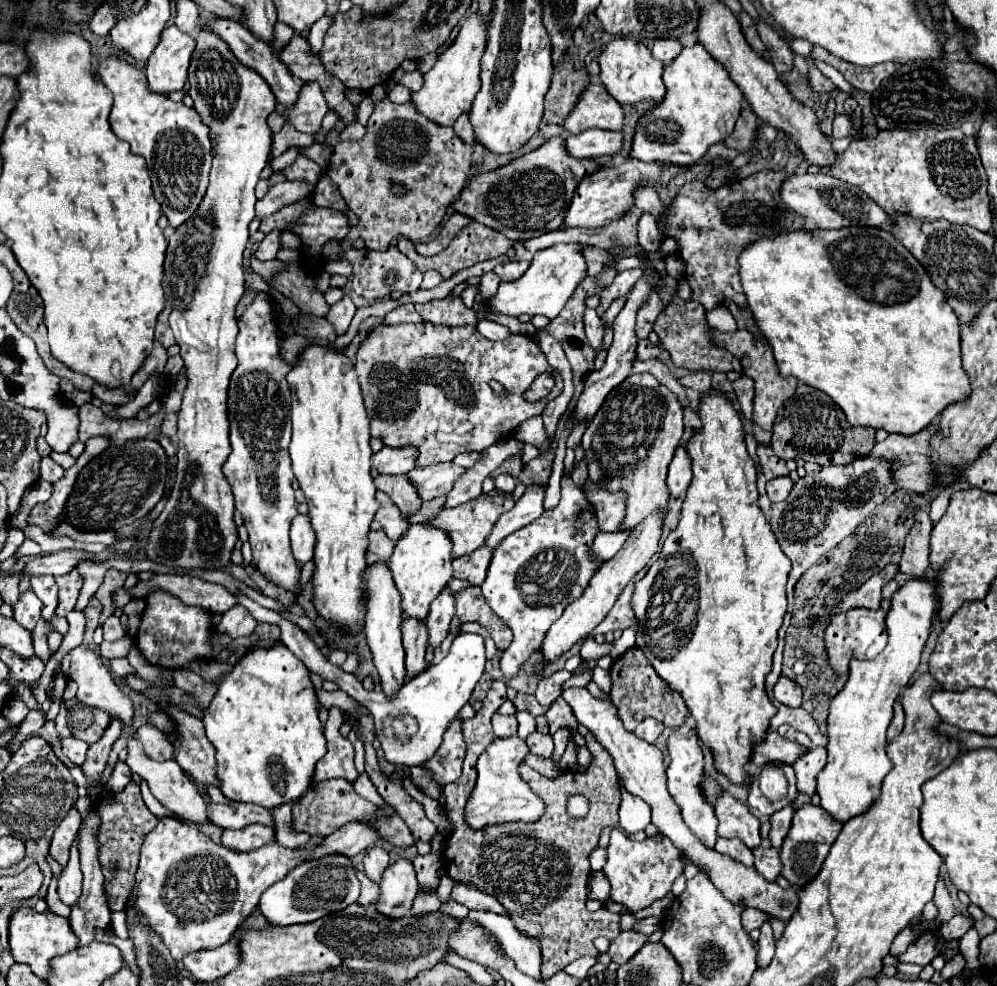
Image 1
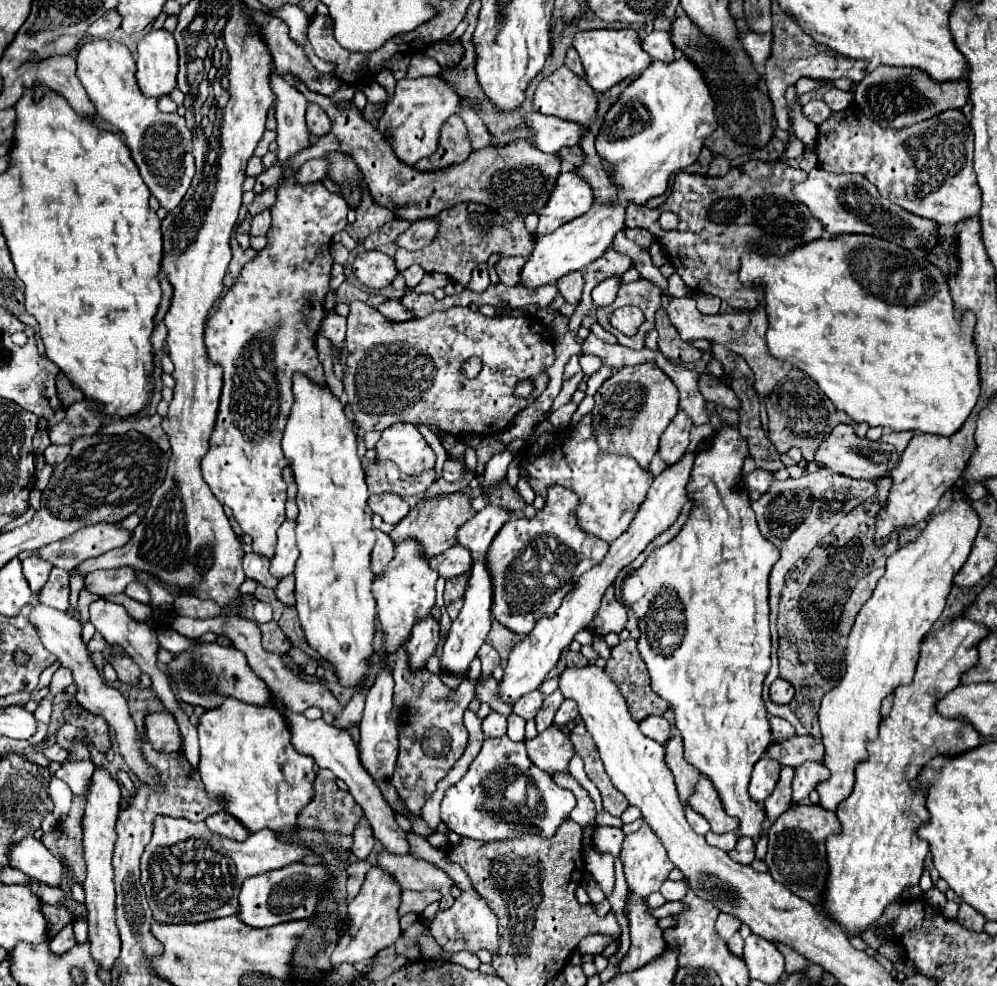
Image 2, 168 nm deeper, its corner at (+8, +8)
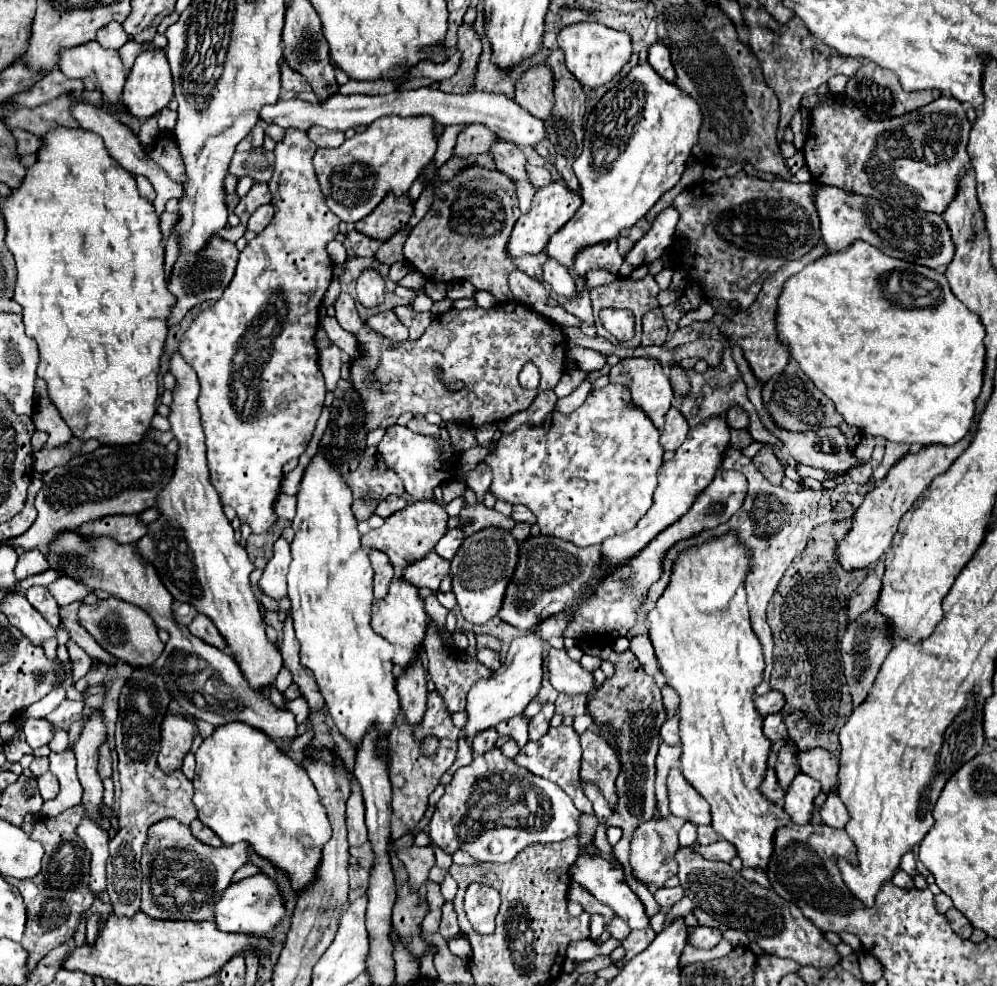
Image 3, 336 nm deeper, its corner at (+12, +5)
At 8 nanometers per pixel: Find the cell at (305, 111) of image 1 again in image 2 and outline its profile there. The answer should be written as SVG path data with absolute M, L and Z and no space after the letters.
M314 103L308 105L308 111L306 111L306 123L308 123L308 129L314 137L324 137L330 133L332 129L332 121L328 119L328 115Z

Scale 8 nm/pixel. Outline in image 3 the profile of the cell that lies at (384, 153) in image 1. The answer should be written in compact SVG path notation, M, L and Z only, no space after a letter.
M470 124L458 134L452 156L454 158L468 158L468 156L474 156L474 154L484 154L484 152L488 152L488 148L492 146L492 142L496 138L498 136L494 132L490 132L486 126Z

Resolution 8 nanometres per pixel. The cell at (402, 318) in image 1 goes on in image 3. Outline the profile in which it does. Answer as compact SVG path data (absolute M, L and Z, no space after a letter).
M392 310L388 312L380 312L380 314L374 314L366 320L366 324L376 330L378 334L390 338L392 342L402 342L408 338L408 328L396 318L396 314Z

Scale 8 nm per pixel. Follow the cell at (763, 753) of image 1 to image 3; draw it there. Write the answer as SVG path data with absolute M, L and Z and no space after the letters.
M824 748L806 750L806 752L800 750L796 756L800 762L800 772L820 780L822 790L826 794L838 786L838 760L834 760L828 750Z

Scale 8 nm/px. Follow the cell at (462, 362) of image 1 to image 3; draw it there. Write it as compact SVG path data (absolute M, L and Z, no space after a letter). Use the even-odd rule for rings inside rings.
M342 292L334 304L336 308L336 320L340 326L348 332L352 332L358 340L360 356L350 362L350 382L354 390L360 394L360 400L364 404L364 428L366 432L372 432L376 428L388 428L394 426L400 414L412 412L416 414L428 414L438 412L442 420L446 422L460 422L468 424L472 428L480 428L484 424L494 424L500 420L510 418L516 412L526 410L538 392L550 390L556 386L560 376L564 374L566 366L566 336L556 328L550 326L542 314L528 310L526 306L520 306L520 302L502 302L496 304L490 310L484 308L468 308L468 310L448 310L444 314L438 314L432 324L426 328L426 332L416 340L404 340L400 346L392 346L388 338L380 338L374 330L368 330L368 324L360 318L356 310L356 300ZM526 362L534 362L540 366L540 386L536 390L524 390L518 384L518 374ZM462 380L464 388L450 390L450 384Z

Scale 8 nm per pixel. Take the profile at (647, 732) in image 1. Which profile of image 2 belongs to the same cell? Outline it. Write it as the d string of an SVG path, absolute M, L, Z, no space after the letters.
M650 715L648 719L644 719L640 723L640 729L646 737L650 737L662 745L670 739L670 723L662 715Z

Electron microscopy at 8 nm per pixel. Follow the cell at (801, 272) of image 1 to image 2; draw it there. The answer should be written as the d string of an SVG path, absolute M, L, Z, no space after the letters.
M840 235L840 239L830 239L830 241L818 239L810 245L798 247L796 251L790 251L786 257L774 257L774 255L762 257L758 253L748 253L742 259L740 281L750 289L754 287L764 289L766 313L770 321L768 333L766 333L770 353L782 361L792 363L794 367L802 369L808 377L812 377L820 385L820 389L826 393L826 397L834 403L834 407L844 411L854 421L864 421L870 427L886 427L890 431L922 431L932 435L954 435L964 425L970 411L974 409L980 395L978 355L976 355L976 343L974 343L976 315L972 311L966 311L966 315L960 321L956 321L954 301L950 297L946 275L938 267L932 267L932 263L924 259L922 253L904 251L902 247L884 243L882 239L876 239L870 235Z

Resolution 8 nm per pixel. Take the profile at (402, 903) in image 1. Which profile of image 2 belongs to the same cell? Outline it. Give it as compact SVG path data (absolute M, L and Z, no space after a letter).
M372 867L366 875L366 881L360 889L360 893L350 901L346 911L348 931L344 931L338 939L338 945L330 957L332 969L338 969L342 963L366 963L374 959L382 949L396 943L396 939L402 935L400 923L398 923L398 905L400 905L400 887L380 871L380 867Z

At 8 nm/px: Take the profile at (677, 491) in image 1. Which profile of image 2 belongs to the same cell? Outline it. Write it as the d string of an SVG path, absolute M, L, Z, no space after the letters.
M678 411L672 423L666 427L666 431L660 437L660 449L658 455L666 461L666 465L676 463L688 449L688 433L690 433L690 417L684 411Z

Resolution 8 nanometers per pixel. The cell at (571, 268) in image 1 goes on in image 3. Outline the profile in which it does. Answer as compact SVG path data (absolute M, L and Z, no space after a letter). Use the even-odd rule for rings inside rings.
M650 64L634 66L602 96L586 120L584 152L574 162L584 204L560 232L552 234L544 248L546 258L570 268L584 246L616 240L624 228L644 218L660 196L680 180L692 146L698 142L700 122L700 108L674 82L660 78ZM612 148L618 148L618 156L610 164Z

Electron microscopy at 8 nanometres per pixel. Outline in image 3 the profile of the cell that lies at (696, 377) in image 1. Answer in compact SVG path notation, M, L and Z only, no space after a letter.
M734 406L726 412L726 422L730 428L748 428L748 414L740 406Z

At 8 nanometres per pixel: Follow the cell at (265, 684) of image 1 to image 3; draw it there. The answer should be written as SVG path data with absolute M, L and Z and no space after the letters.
M230 722L216 726L212 736L208 736L196 750L196 776L194 776L194 804L198 808L198 818L212 828L226 846L236 842L250 842L250 846L272 864L288 872L290 882L296 890L308 886L316 874L322 846L330 840L330 822L326 810L320 804L318 792L310 782L306 770L300 762L284 754L278 744L264 732L254 730L246 722Z

